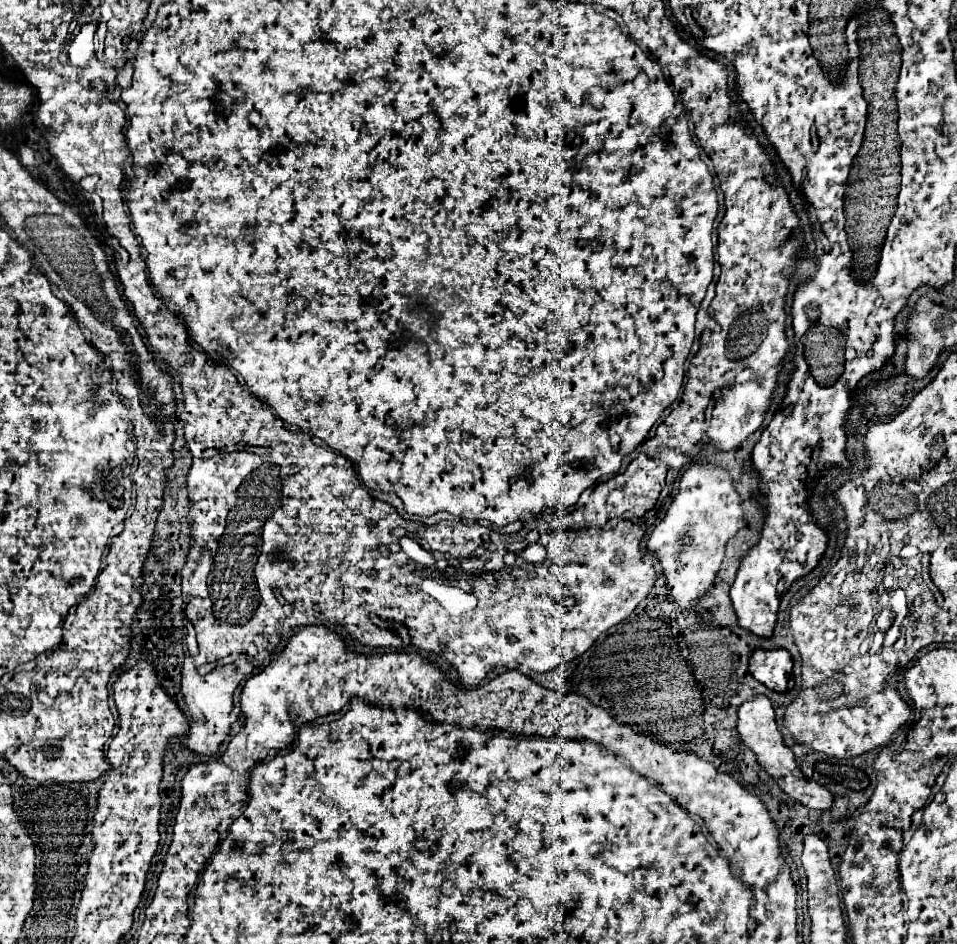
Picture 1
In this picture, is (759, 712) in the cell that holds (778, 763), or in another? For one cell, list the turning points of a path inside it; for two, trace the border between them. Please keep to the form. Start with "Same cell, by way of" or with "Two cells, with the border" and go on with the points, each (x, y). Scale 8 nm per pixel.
Same cell, by way of (761, 746)

